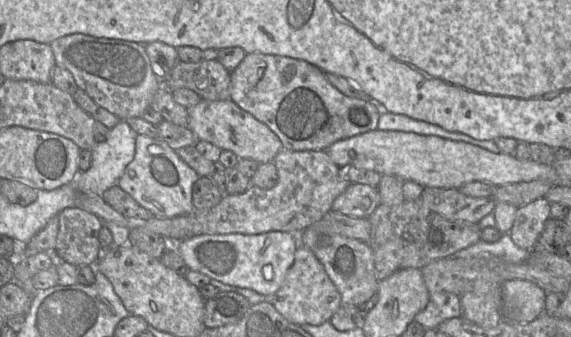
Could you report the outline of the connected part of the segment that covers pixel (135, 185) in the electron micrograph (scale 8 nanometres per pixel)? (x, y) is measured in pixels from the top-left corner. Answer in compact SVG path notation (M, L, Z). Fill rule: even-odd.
M138 134L135 155L117 185L157 218L173 218L193 212L192 187L199 175L160 138Z

